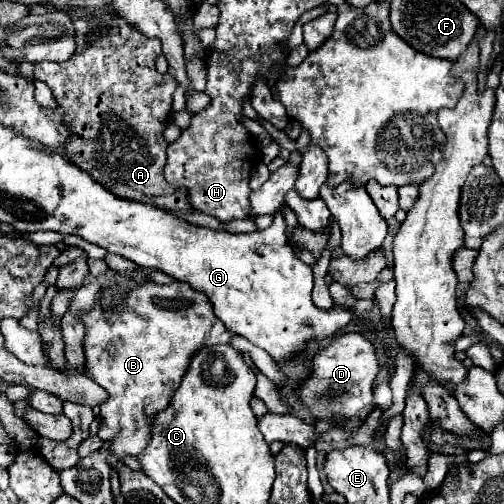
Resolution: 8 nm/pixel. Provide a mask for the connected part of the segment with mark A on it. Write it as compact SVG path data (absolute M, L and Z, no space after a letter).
M75 8L71 10L71 20L77 32L75 54L65 62L43 61L35 64L35 78L43 80L51 88L57 102L57 108L43 108L45 114L51 120L65 124L71 132L69 140L65 142L69 160L91 174L95 182L99 182L117 198L151 204L177 216L193 212L189 190L171 186L163 176L163 168L167 164L167 140L163 138L163 132L169 122L171 100L177 86L173 84L173 80L169 80L167 74L163 76L155 70L155 58L161 54L161 42L157 38L143 36L123 18L109 12Z

